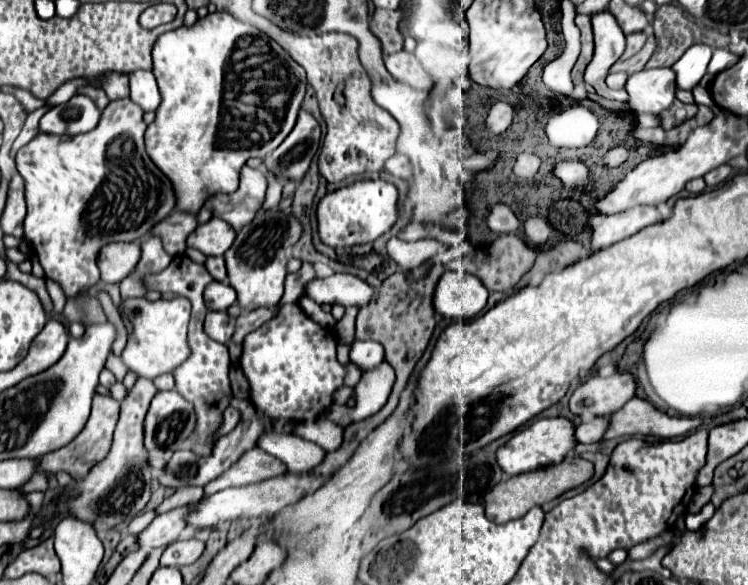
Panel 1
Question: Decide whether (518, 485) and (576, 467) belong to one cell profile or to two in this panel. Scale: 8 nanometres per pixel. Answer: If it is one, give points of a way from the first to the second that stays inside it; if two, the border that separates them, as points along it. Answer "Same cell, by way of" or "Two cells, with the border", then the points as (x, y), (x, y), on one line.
Same cell, by way of (527, 492)

